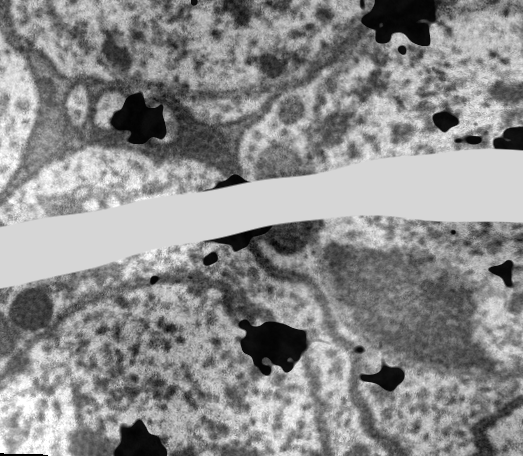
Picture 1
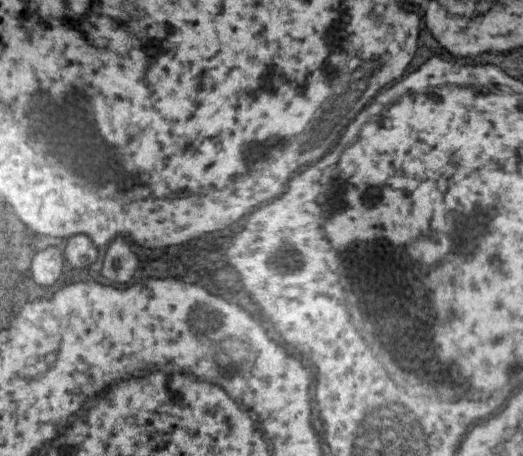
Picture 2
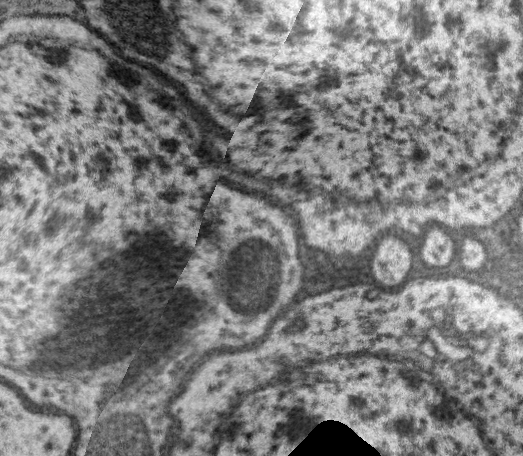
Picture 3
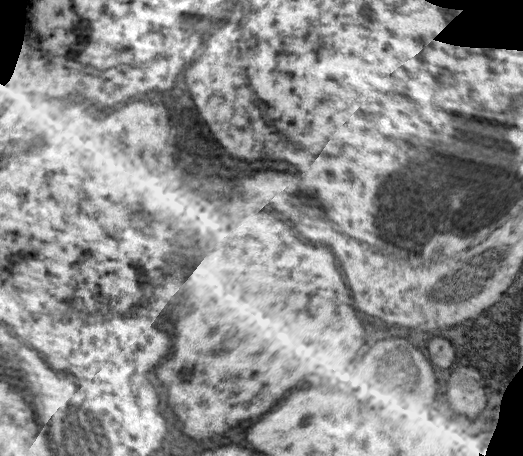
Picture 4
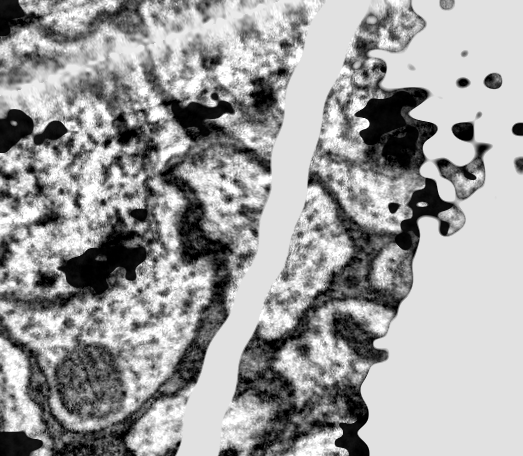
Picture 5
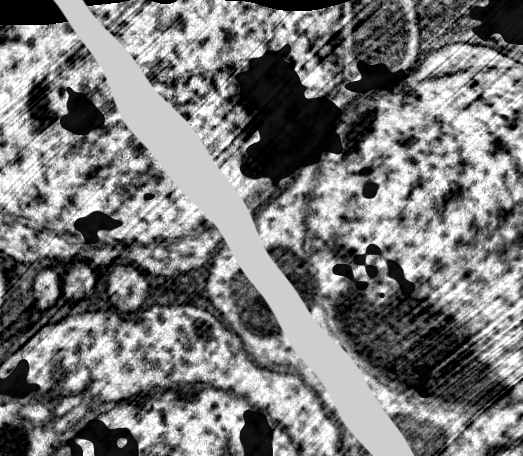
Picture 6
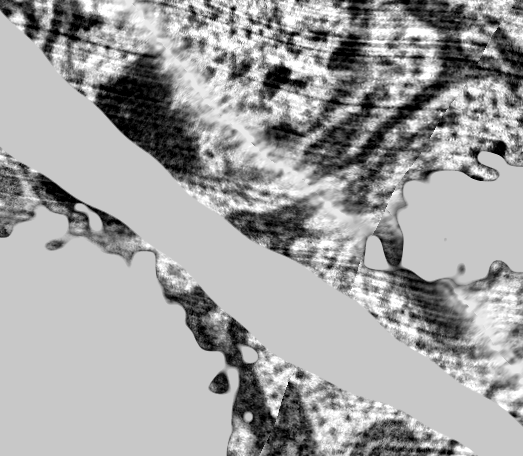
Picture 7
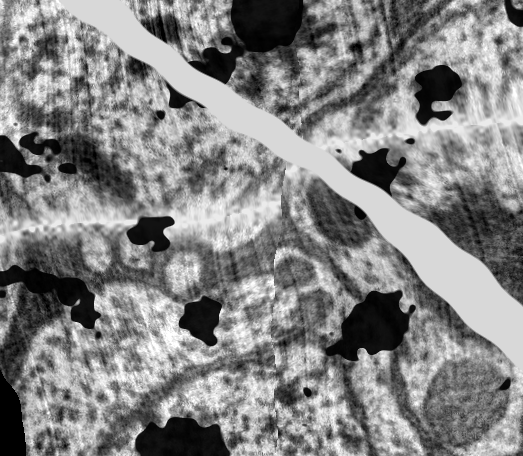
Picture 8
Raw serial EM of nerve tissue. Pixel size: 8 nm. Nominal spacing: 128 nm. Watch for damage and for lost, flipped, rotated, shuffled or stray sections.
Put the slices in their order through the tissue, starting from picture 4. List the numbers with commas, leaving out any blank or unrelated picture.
4, 5, 7, 2, 8, 3, 6, 1

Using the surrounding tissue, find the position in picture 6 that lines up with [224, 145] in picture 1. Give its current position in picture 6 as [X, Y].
[194, 281]

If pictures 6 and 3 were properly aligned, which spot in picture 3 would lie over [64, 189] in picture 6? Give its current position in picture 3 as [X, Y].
[424, 139]

